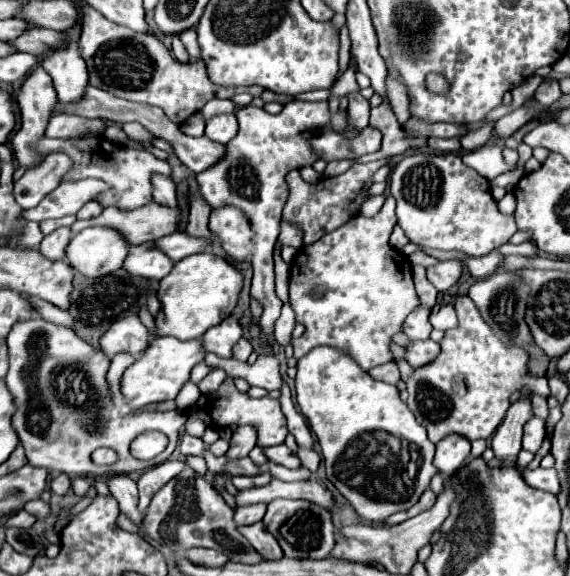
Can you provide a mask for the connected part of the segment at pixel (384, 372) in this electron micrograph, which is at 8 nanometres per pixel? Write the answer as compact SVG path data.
M385 364L385 366L377 366L373 370L369 370L369 374L377 380L383 380L387 384L397 384L399 382L399 368L397 364Z

